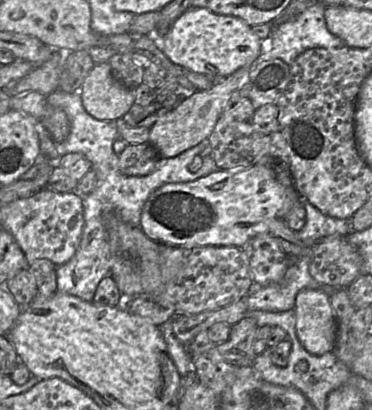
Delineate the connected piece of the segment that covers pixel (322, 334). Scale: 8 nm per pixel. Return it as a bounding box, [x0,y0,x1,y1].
[295,289,337,355]

